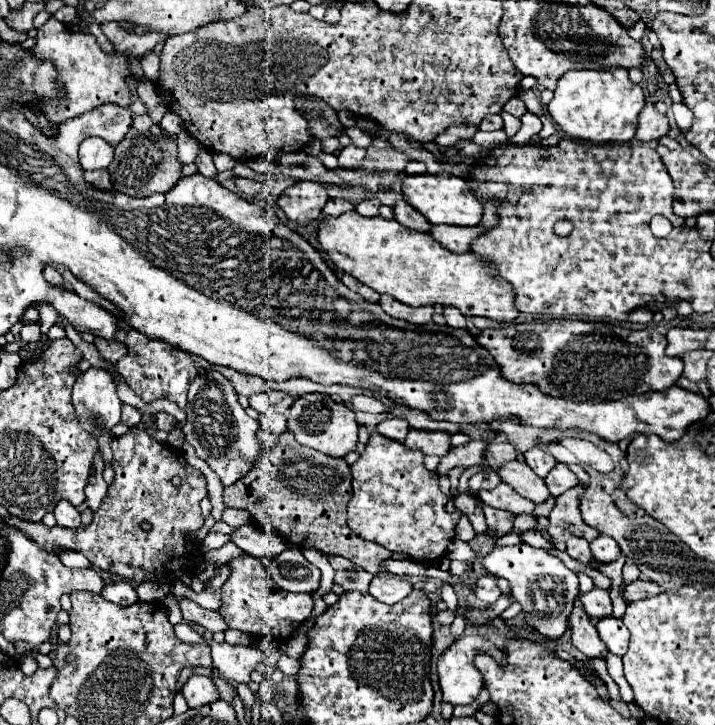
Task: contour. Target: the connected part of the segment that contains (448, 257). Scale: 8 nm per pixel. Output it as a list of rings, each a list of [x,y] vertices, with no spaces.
[[[355,210],[341,214],[341,218],[325,216],[319,222],[319,242],[325,254],[333,260],[333,264],[339,270],[351,274],[353,278],[357,278],[361,284],[367,284],[375,292],[389,294],[407,306],[435,306],[435,304],[457,306],[463,316],[485,316],[497,322],[513,322],[519,316],[519,310],[515,308],[513,286],[501,280],[491,270],[489,262],[483,262],[473,252],[455,254],[451,250],[445,250],[437,240],[433,240],[431,234],[405,228],[397,220],[385,220],[381,216],[365,218]]]

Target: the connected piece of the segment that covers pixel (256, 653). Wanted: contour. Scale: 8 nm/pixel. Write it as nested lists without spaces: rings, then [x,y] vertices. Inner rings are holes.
[[[211,642],[213,668],[227,680],[249,682],[249,674],[255,670],[257,662],[265,660],[263,652],[249,646],[231,646],[227,642]]]

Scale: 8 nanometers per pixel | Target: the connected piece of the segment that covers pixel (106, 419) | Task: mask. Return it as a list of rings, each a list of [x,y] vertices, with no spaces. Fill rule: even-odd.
[[[89,368],[79,374],[73,386],[73,406],[81,426],[85,426],[95,438],[111,432],[121,418],[117,386],[113,378],[99,368]]]

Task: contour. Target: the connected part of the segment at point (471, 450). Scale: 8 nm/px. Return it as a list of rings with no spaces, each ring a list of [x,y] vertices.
[[[471,440],[463,446],[451,446],[451,450],[447,452],[445,458],[441,458],[439,462],[439,468],[437,472],[439,474],[445,474],[449,472],[451,468],[455,466],[461,466],[461,468],[469,468],[469,466],[477,466],[477,464],[483,464],[483,450],[485,450],[487,442],[485,440]]]

